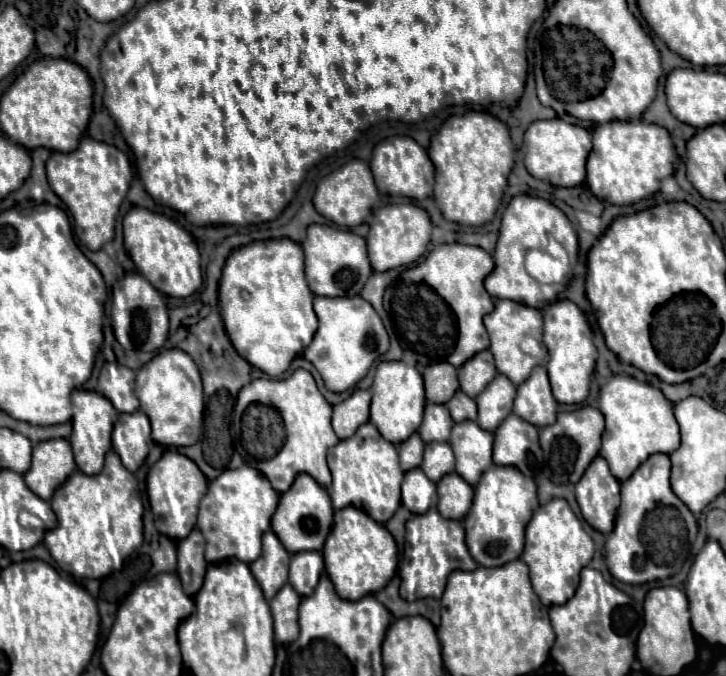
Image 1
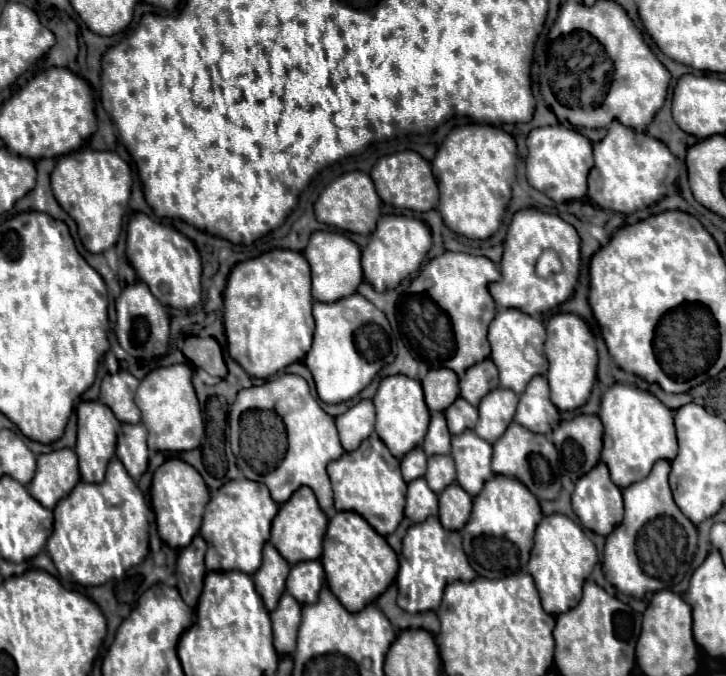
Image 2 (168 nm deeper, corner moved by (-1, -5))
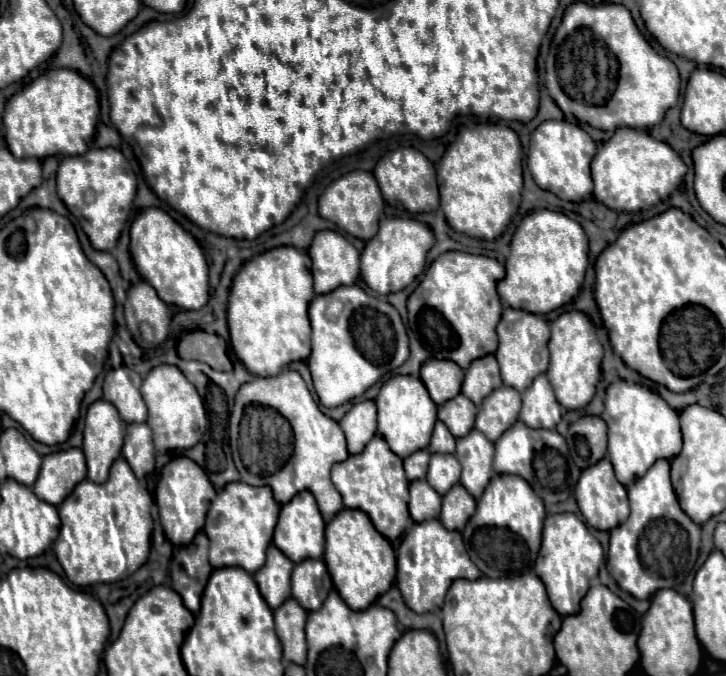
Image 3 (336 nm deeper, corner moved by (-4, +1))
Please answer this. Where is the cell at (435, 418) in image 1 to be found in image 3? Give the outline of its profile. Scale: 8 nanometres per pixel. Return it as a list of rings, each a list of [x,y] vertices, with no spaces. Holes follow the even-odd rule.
[[[436,422],[428,452],[432,452],[432,454],[436,454],[436,452],[438,454],[454,454],[454,448],[456,448],[456,438],[450,434],[450,430],[442,422]]]

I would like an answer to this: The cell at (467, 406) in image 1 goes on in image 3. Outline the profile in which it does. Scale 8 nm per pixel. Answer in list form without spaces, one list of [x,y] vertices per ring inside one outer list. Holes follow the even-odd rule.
[[[458,394],[456,398],[448,400],[448,404],[442,404],[438,408],[438,418],[444,420],[452,436],[460,438],[460,436],[466,436],[474,428],[476,406],[464,394]]]

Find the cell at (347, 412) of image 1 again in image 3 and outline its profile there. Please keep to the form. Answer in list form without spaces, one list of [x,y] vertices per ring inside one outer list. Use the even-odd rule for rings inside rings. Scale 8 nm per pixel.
[[[364,400],[352,406],[340,420],[340,428],[346,434],[348,452],[356,454],[364,450],[364,444],[376,434],[376,406],[372,400]]]

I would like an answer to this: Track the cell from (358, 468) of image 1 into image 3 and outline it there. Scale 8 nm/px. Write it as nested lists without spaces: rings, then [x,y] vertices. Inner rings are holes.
[[[376,434],[364,448],[364,452],[350,456],[344,462],[332,466],[332,484],[342,494],[346,508],[360,508],[366,512],[376,526],[376,530],[388,538],[396,540],[404,534],[410,514],[408,514],[408,480],[404,476],[402,460],[388,448],[386,440]]]

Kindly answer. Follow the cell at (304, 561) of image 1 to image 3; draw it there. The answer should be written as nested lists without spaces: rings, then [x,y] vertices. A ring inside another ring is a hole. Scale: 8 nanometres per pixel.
[[[304,560],[294,566],[292,572],[292,598],[308,612],[320,608],[332,590],[332,578],[326,570],[324,560]],[[316,580],[320,580],[320,590],[316,588]]]

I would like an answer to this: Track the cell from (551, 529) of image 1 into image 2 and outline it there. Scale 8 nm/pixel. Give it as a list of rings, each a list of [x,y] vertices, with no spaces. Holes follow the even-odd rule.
[[[565,514],[543,516],[543,520],[537,524],[531,558],[527,562],[527,572],[535,580],[543,610],[557,616],[577,606],[577,602],[581,600],[583,582],[589,578],[597,560],[599,556],[597,556],[595,544],[585,536],[579,524],[575,524]]]

